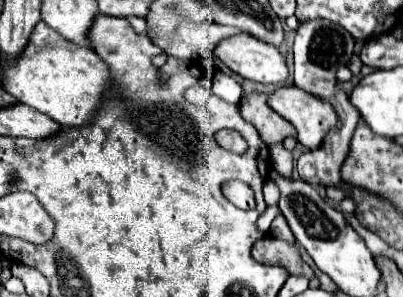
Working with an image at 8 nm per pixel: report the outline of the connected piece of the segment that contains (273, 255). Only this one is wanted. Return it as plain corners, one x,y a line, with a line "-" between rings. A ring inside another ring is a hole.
265,237
265,241
257,241
251,249
251,257
263,265
281,265
283,269
287,269
289,275
295,277
305,277
309,281
315,277
311,267
299,257
297,247
275,237

